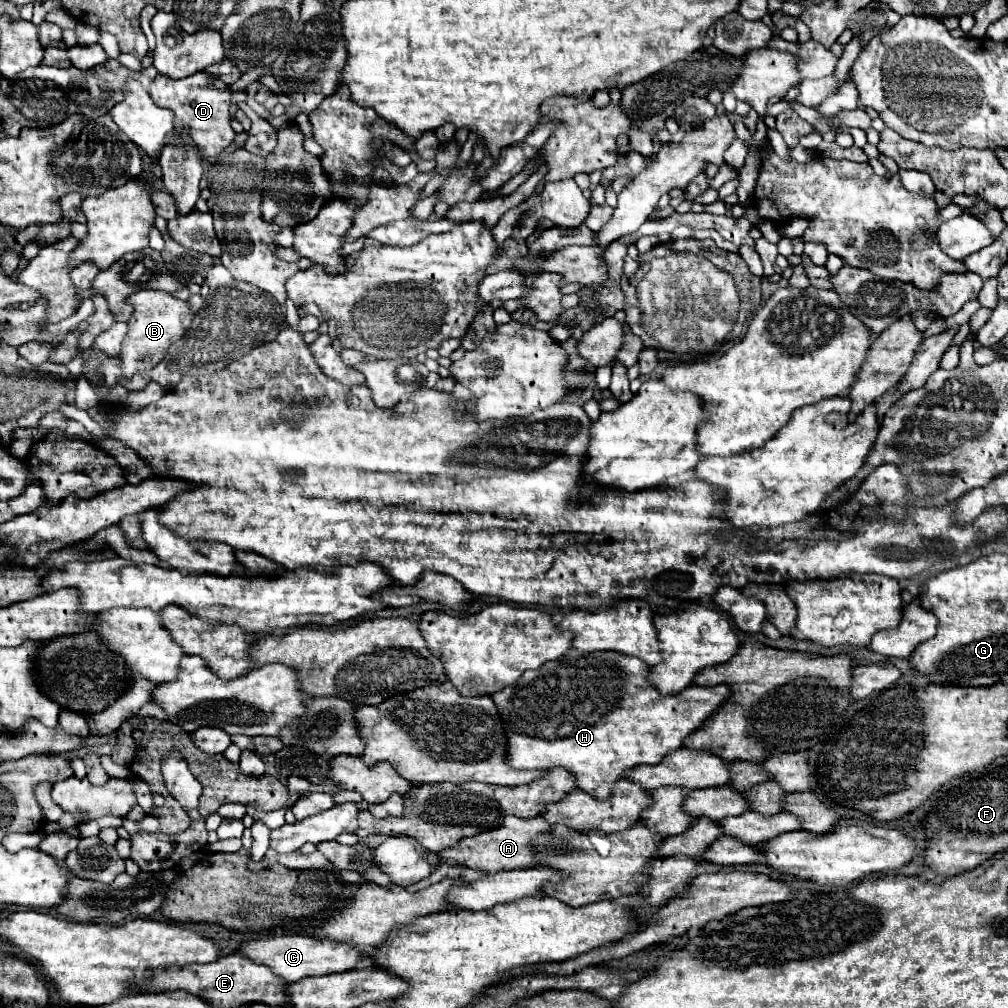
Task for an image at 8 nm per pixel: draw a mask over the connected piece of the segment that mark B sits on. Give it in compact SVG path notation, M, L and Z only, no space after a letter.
M141 289L141 291L135 291L127 301L133 303L133 307L135 307L135 311L129 319L129 333L127 333L127 337L123 341L123 349L121 349L123 375L129 379L137 371L155 367L165 357L165 351L189 331L189 325L193 323L195 313L191 311L189 301L177 299L167 291Z

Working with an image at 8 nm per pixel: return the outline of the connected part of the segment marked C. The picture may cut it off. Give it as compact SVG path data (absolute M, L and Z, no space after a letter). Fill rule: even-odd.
M281 935L281 937L261 937L261 939L251 939L245 941L243 947L239 949L241 955L263 963L273 969L279 977L283 977L287 983L305 979L305 977L319 977L319 975L331 975L331 973L341 973L349 969L359 969L365 967L365 953L359 951L351 943L343 941L329 941L329 939L317 939L309 935Z

